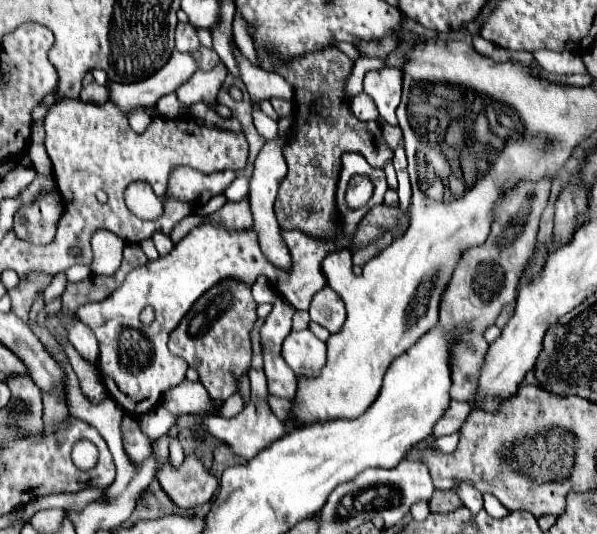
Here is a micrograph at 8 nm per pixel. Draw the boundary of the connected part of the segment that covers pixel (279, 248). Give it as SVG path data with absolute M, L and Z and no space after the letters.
M294 113L278 119L278 135L272 141L266 141L266 145L260 149L260 153L256 157L254 173L250 177L250 209L252 209L252 217L254 217L252 229L258 235L258 243L260 243L264 257L276 269L286 269L286 271L292 263L292 255L290 255L290 249L288 249L288 245L284 245L284 239L280 235L280 227L278 227L276 215L274 215L274 201L276 201L276 195L278 195L280 181L286 177L286 161L284 161L282 149L284 149L284 141L288 139L288 133L292 133L292 121L296 121Z

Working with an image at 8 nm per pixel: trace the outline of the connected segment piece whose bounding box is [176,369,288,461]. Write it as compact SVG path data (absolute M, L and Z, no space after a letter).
M250 369L248 371L248 379L250 379L250 399L248 405L244 407L244 411L240 411L238 415L226 419L220 415L208 415L208 417L194 417L194 415L180 415L176 425L180 429L192 429L192 427L204 427L208 433L212 433L214 437L226 441L232 449L234 455L244 457L246 461L252 459L258 451L262 451L264 447L268 447L272 441L284 437L288 433L288 427L272 413L270 405L268 405L268 385L266 385L266 375L262 369Z

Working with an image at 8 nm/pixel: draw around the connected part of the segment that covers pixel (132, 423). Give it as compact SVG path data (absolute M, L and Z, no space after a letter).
M124 415L122 419L122 437L124 437L124 449L134 461L144 461L150 455L148 437L140 433L136 419L130 415Z

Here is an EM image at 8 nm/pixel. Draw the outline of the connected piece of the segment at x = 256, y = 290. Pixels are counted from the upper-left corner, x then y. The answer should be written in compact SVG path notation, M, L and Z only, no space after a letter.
M258 275L256 283L252 287L252 293L254 293L256 303L274 303L278 297L278 293L274 291L274 287L270 285L270 281L264 275Z

